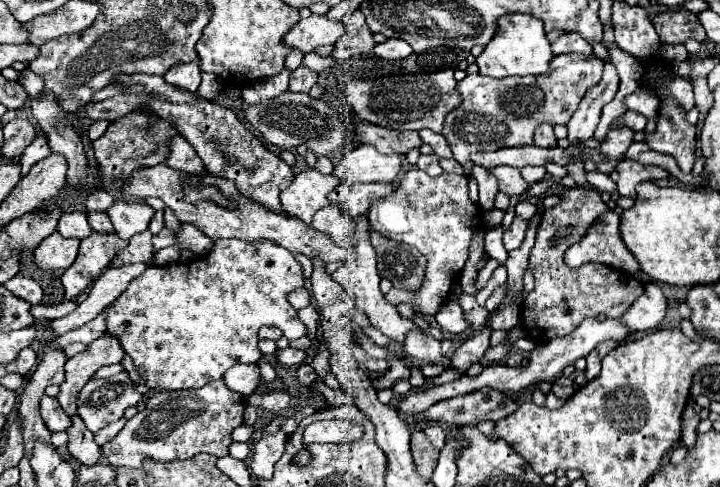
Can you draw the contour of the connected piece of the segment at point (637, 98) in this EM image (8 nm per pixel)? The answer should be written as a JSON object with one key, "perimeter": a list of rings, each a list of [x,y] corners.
{"perimeter":[[[638,88],[624,100],[629,110],[634,110],[647,118],[648,123],[645,132],[653,132],[656,129],[660,100],[650,90]]]}

